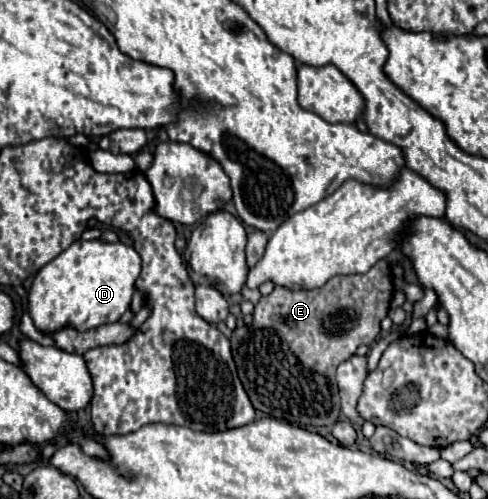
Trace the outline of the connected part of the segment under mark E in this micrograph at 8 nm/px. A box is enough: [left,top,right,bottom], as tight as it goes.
[230,261,392,427]

